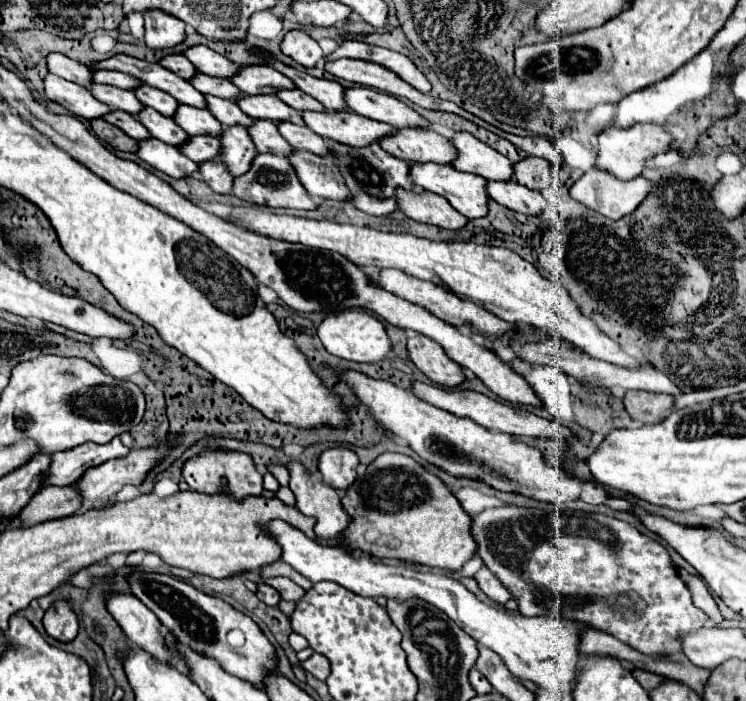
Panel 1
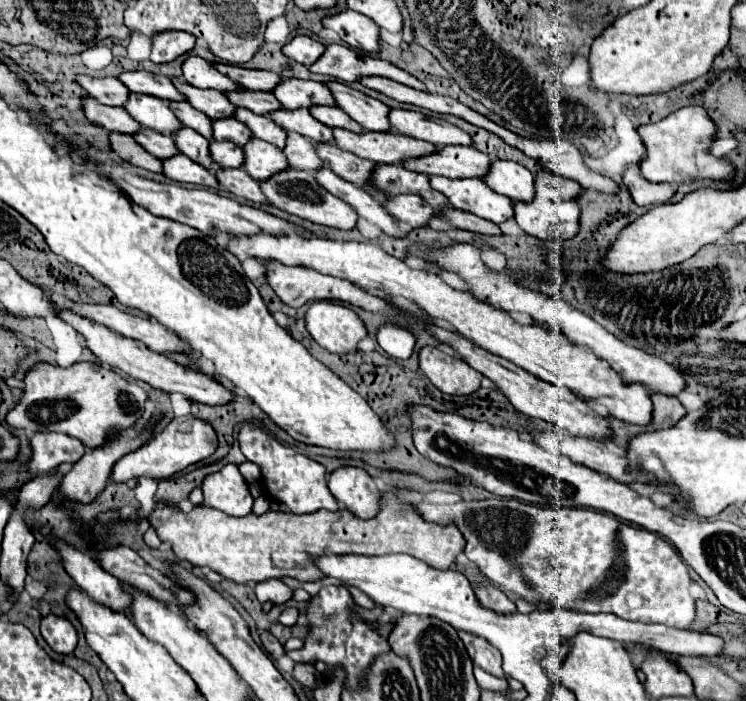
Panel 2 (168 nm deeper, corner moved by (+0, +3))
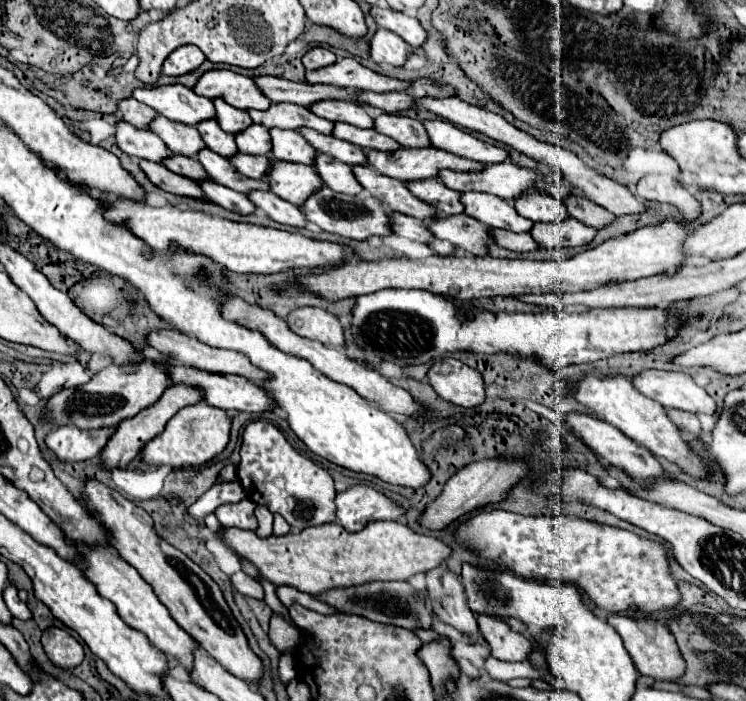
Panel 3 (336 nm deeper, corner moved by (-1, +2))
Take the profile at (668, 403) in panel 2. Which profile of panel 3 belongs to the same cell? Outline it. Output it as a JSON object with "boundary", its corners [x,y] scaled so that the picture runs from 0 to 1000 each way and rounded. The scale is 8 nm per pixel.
{"boundary":[[[908,583],[894,586],[894,592],[913,612],[916,621],[926,621],[926,623],[937,623],[940,621],[940,606],[937,606],[934,592],[918,589],[918,586],[908,586]]]}

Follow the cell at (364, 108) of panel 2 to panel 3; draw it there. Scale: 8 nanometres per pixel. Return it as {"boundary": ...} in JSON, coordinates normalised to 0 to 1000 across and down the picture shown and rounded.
{"boundary":[[[508,164],[503,170],[503,184],[540,210],[575,210],[578,198],[570,190],[570,181],[564,173],[551,170],[551,167],[538,167],[538,164]]]}

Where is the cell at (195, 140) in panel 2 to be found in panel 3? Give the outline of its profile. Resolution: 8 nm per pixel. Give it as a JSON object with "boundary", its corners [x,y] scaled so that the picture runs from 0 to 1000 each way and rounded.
{"boundary":[[[272,213],[264,227],[269,230],[269,235],[275,238],[275,244],[283,250],[286,258],[291,258],[294,264],[302,264],[318,275],[336,275],[342,270],[353,270],[353,272],[361,272],[361,261],[358,258],[342,258],[342,255],[334,255],[323,247],[318,247],[318,241],[302,230],[299,224],[291,224],[291,218],[286,218],[283,213]]]}

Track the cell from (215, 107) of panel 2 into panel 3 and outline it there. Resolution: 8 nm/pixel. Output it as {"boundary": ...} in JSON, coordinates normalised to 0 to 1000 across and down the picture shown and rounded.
{"boundary":[[[291,141],[286,147],[291,155],[291,175],[302,190],[318,193],[339,175],[334,161],[323,161],[323,155],[312,155],[310,150],[302,150],[302,144],[296,144],[296,141]]]}

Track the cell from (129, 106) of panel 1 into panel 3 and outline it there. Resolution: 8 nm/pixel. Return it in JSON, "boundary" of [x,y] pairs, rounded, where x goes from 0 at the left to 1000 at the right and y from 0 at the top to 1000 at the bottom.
{"boundary":[[[216,164],[205,173],[202,187],[210,190],[221,201],[221,207],[227,210],[229,218],[264,227],[264,218],[269,213],[275,213],[275,204],[261,181],[232,178],[232,175],[221,173],[221,167],[216,167]]]}

